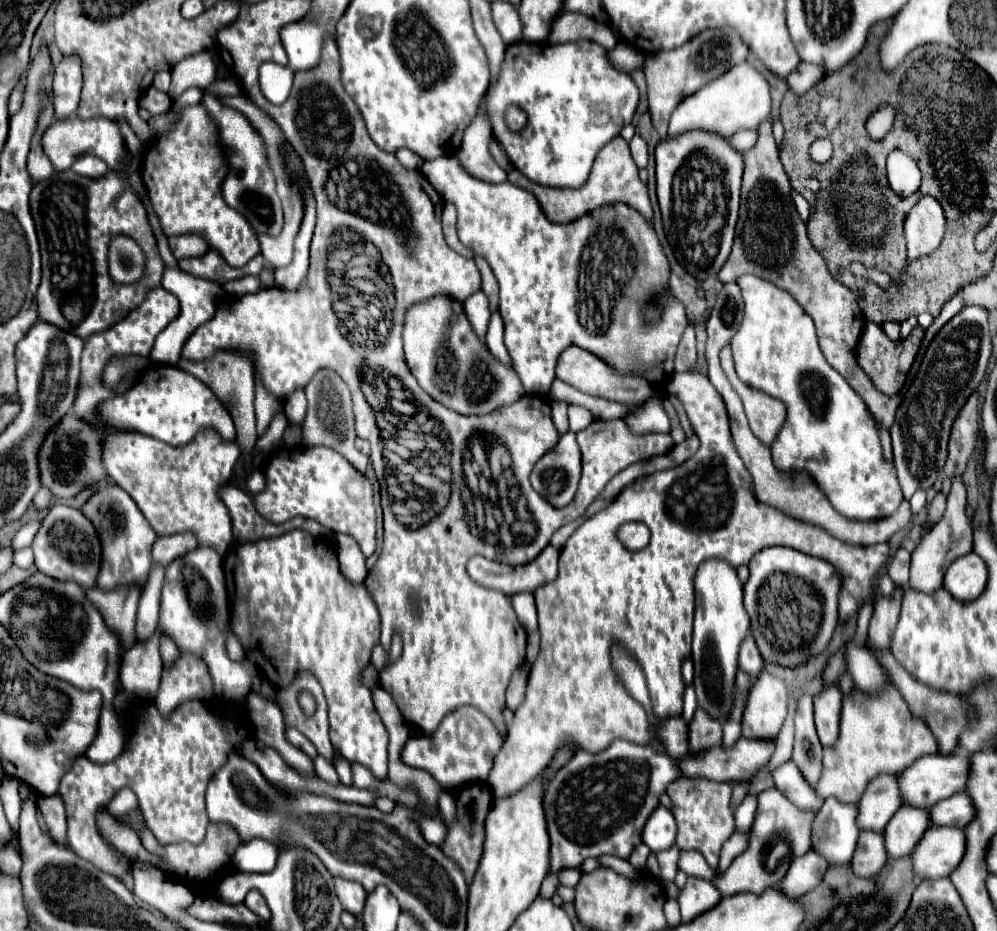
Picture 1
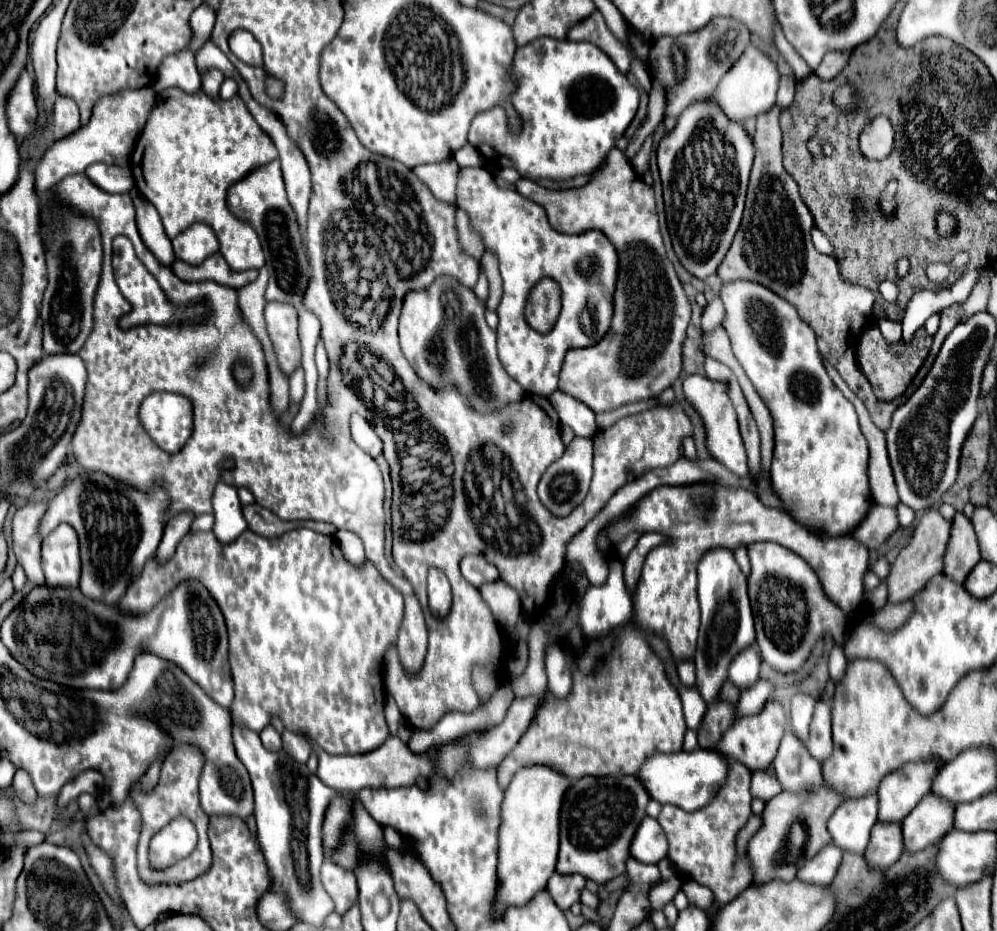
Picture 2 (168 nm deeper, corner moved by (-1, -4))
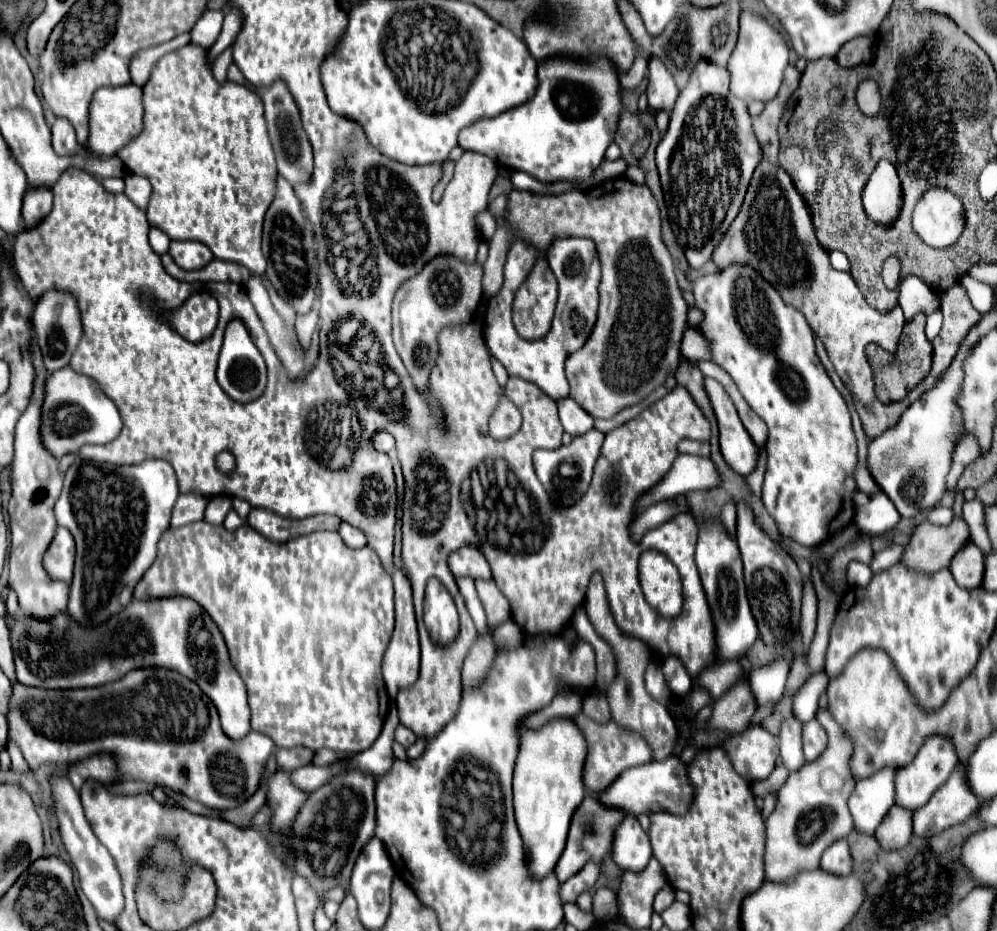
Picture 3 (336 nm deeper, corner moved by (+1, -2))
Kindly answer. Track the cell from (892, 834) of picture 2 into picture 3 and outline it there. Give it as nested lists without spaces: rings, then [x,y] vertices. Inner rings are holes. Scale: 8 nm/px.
[[[894,806],[874,834],[884,850],[900,850],[912,838],[912,810]]]

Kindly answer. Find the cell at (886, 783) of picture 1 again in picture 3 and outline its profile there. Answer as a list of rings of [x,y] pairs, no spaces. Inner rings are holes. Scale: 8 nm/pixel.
[[[928,736],[928,740],[924,740],[912,764],[896,772],[896,804],[902,808],[918,810],[948,780],[948,776],[956,766],[958,766],[958,756],[956,750],[952,748],[952,740],[948,740],[946,736]]]

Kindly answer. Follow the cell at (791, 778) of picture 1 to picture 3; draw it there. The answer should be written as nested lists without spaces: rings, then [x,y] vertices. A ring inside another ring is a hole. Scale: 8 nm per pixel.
[[[790,716],[782,722],[778,734],[778,746],[784,766],[790,772],[796,772],[804,766],[804,752],[802,752],[802,722],[796,716]]]

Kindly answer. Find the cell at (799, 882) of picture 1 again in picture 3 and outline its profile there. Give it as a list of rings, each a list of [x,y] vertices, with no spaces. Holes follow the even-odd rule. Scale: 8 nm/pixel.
[[[838,840],[830,848],[826,848],[826,852],[822,854],[820,866],[826,872],[838,874],[838,876],[848,876],[852,872],[852,856],[850,856],[848,842],[846,840]]]

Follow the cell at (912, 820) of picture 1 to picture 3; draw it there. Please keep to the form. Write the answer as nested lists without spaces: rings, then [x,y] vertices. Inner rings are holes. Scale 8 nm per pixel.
[[[964,762],[950,774],[948,782],[934,792],[930,802],[914,812],[914,834],[934,836],[954,824],[964,822],[980,806],[978,796],[964,780]]]

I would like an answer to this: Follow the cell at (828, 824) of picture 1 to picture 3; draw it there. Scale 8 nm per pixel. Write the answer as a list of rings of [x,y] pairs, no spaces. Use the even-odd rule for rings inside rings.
[[[882,768],[868,778],[856,782],[848,800],[854,828],[860,832],[874,832],[888,810],[894,806],[894,778],[898,768]]]

